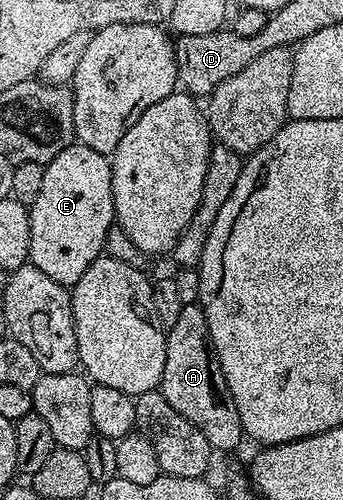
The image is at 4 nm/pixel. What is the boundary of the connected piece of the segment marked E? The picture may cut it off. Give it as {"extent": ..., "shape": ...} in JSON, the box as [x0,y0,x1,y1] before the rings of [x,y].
{"extent":[29,142,115,286],"shape":[[[74,142],[65,147],[54,160],[44,165],[43,186],[39,196],[29,206],[31,218],[31,250],[29,263],[35,265],[47,278],[55,278],[55,282],[72,286],[83,278],[87,266],[95,262],[97,257],[105,252],[105,239],[110,228],[115,224],[113,210],[113,173],[110,165],[105,164],[98,153],[93,152],[86,144]]]}

